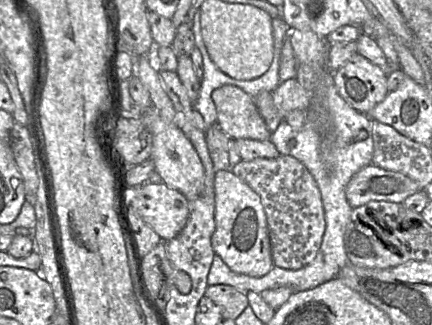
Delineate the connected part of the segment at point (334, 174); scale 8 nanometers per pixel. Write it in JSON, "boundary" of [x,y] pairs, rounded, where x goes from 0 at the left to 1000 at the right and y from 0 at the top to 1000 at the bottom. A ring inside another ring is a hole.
{"boundary":[[[766,234],[766,262],[752,274],[752,311],[775,397],[775,434],[762,471],[743,471],[743,425],[720,375],[708,372],[697,400],[681,400],[657,366],[625,422],[650,477],[685,486],[713,520],[741,585],[755,705],[729,797],[692,831],[669,831],[634,815],[616,846],[583,852],[537,834],[512,791],[498,782],[479,852],[481,880],[523,874],[542,880],[567,905],[576,895],[602,905],[616,889],[655,880],[674,883],[681,895],[708,895],[775,858],[808,812],[796,757],[796,720],[817,640],[803,618],[801,575],[831,523],[861,502],[863,375],[868,369],[822,338],[782,289],[771,255],[771,234]],[[671,428],[683,428],[688,437],[681,455],[667,452]]]}

